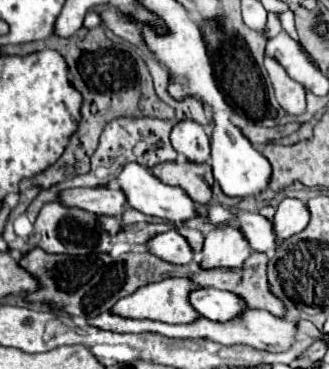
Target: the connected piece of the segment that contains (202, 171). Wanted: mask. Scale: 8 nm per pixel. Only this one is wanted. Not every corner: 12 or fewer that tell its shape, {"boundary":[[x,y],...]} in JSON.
{"boundary":[[179,153],[151,172],[183,188],[197,204],[209,204],[213,172]]}

